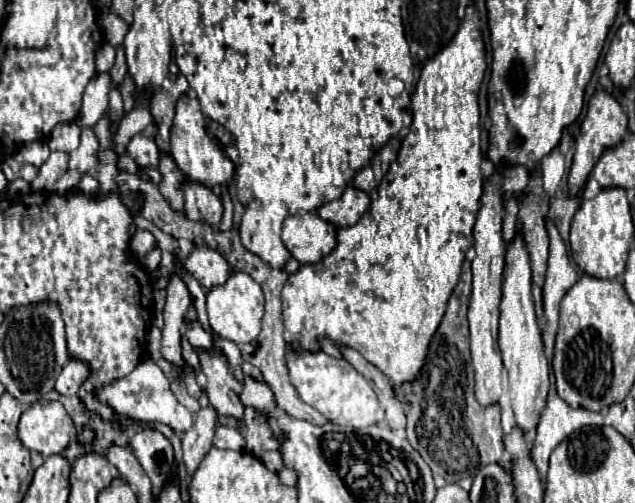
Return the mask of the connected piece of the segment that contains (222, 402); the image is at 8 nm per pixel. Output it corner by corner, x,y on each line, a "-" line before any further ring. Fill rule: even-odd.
218,348
198,352
198,356
200,356
200,370
206,374
204,392
208,396
208,402
216,408
220,416
242,418
244,404
240,402
240,396
226,386
226,376
230,374
226,356

